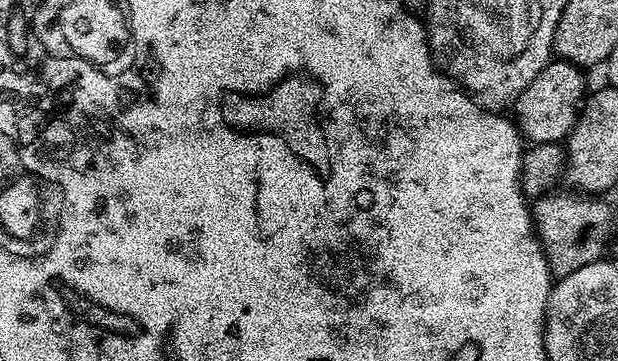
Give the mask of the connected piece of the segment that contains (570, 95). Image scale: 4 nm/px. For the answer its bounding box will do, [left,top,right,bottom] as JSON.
[512,59,588,144]

